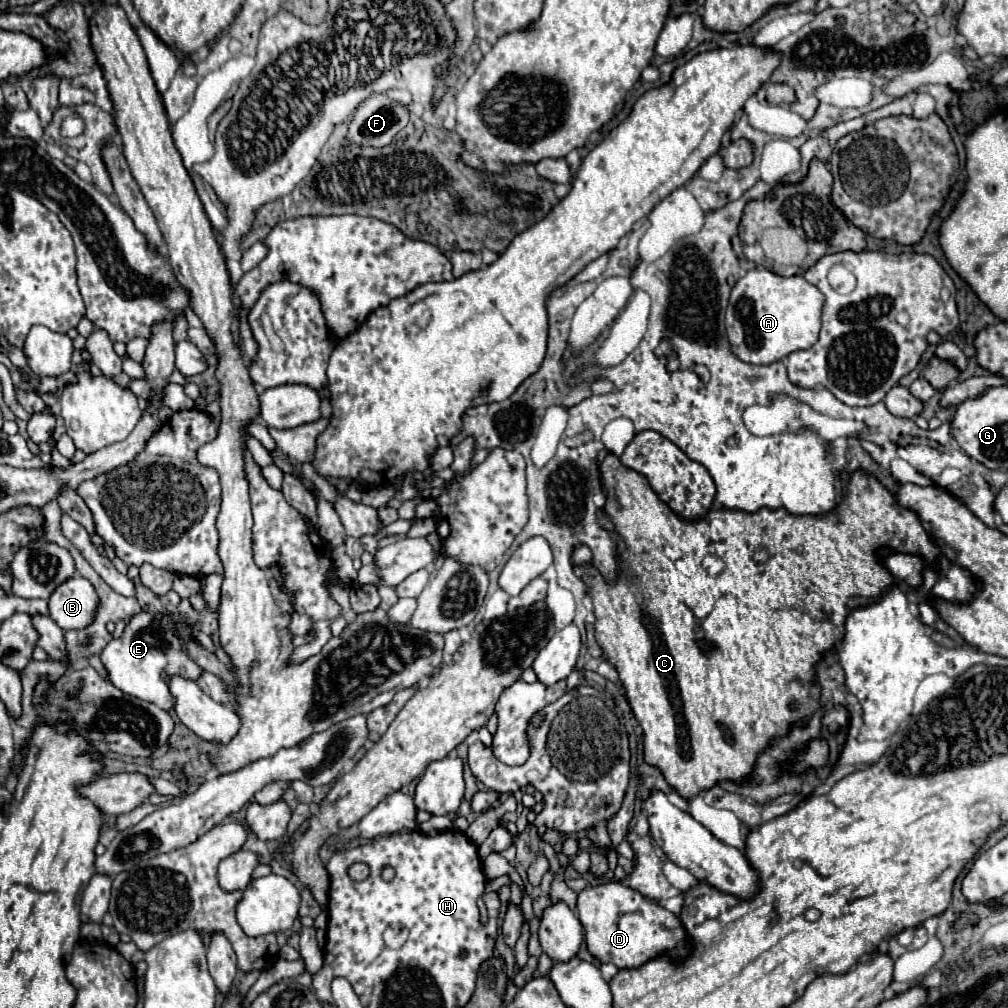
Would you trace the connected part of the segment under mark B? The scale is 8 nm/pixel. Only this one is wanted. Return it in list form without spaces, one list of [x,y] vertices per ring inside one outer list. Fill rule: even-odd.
[[[76,574],[70,580],[62,582],[50,594],[48,616],[62,630],[84,628],[92,622],[96,606],[98,606],[98,596],[94,592],[94,586],[86,578]]]

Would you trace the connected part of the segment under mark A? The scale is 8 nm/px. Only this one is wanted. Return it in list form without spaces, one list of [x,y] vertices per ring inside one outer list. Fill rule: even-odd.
[[[754,268],[742,276],[730,294],[726,308],[726,334],[730,350],[746,364],[772,364],[796,350],[818,342],[824,296],[804,276],[778,276],[766,268]]]

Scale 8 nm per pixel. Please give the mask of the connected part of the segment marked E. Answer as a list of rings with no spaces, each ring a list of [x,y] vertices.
[[[138,612],[138,616],[132,616],[130,622],[126,624],[126,630],[120,638],[110,640],[108,646],[102,650],[102,662],[108,670],[110,682],[140,700],[152,702],[162,710],[172,710],[174,708],[174,696],[170,694],[170,688],[166,684],[166,676],[182,676],[186,680],[198,680],[202,676],[202,668],[188,656],[188,652],[182,648],[186,646],[188,640],[194,638],[194,626],[184,620],[182,614],[178,612],[168,612],[168,614],[158,614],[154,616],[152,612]]]

